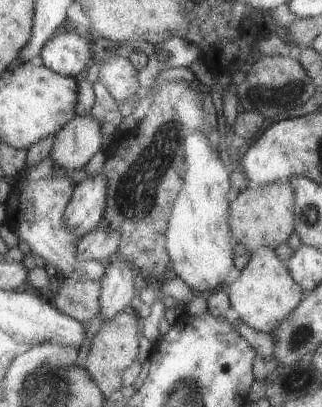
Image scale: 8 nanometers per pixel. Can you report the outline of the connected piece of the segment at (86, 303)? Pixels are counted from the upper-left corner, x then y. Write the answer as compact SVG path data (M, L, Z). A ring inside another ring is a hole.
M62 279L49 298L64 315L86 323L100 313L101 280Z

